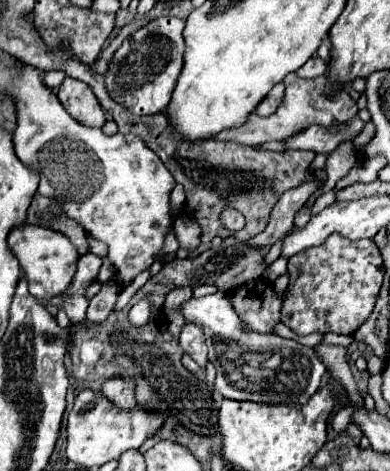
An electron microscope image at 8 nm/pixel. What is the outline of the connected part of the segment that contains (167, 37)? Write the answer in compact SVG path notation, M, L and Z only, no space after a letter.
M159 17L137 29L123 45L115 51L109 69L105 73L105 87L109 95L129 109L133 115L155 115L161 113L169 101L177 77L183 67L183 29L185 21L179 17Z

